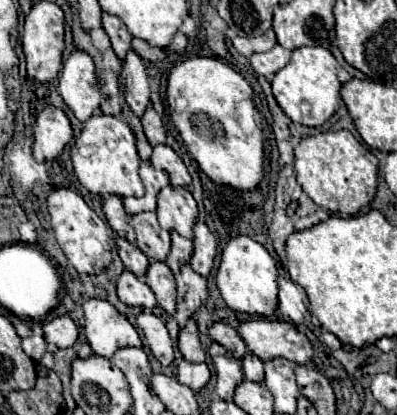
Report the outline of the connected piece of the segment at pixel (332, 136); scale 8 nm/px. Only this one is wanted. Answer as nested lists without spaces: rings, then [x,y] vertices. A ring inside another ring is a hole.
[[[328,131],[302,139],[294,149],[294,169],[304,193],[332,213],[356,215],[376,195],[378,159],[350,131]]]

